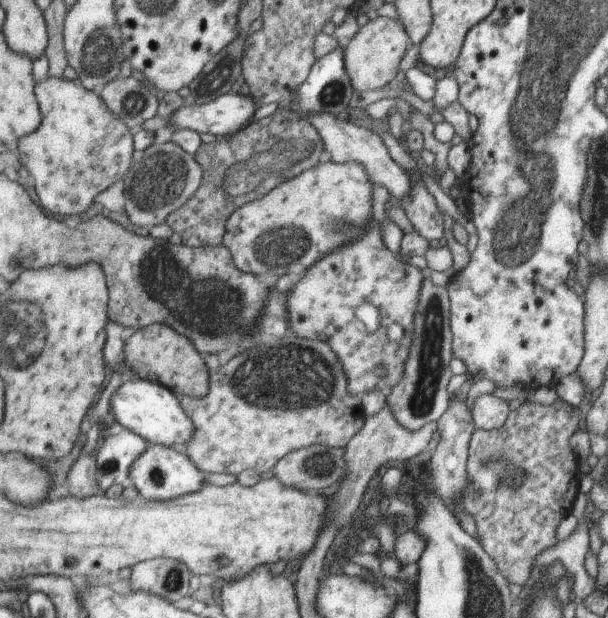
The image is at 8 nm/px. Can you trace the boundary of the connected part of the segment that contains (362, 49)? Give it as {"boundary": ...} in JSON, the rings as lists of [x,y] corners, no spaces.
{"boundary":[[[378,16],[369,20],[364,26],[360,26],[358,32],[345,46],[345,70],[355,90],[367,92],[367,90],[379,90],[387,86],[399,70],[399,62],[407,50],[407,34],[401,26],[399,18]]]}

